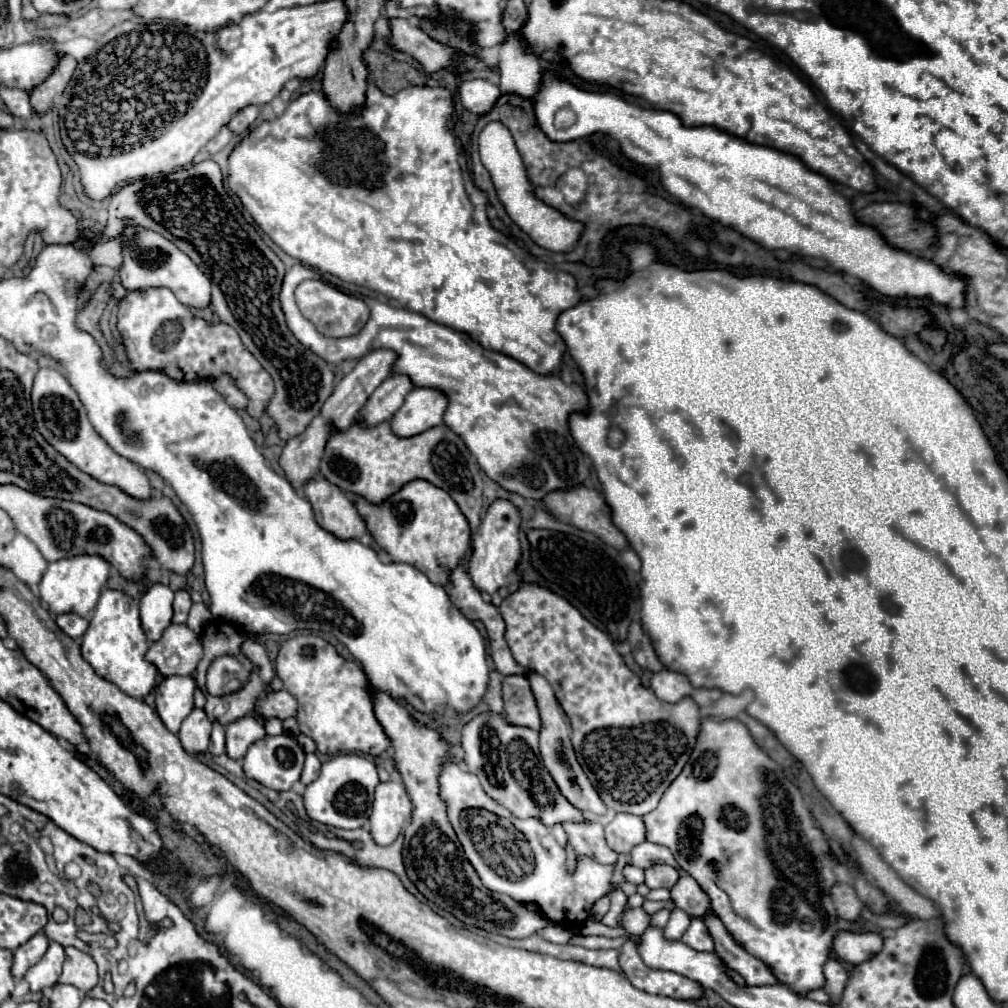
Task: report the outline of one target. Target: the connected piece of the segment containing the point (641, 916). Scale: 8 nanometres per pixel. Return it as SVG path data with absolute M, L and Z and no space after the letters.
M644 908L626 910L626 914L624 914L624 928L626 928L626 932L630 932L632 936L638 936L648 926L650 926L650 914L646 914Z

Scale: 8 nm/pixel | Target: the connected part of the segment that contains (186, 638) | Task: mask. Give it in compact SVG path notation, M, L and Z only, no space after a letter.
M170 624L164 636L146 652L146 660L154 664L162 676L188 676L196 670L200 658L200 638L186 624Z

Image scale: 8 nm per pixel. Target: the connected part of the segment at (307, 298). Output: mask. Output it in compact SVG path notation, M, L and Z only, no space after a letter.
M306 280L296 288L296 304L300 308L300 312L316 326L316 330L324 336L334 336L334 338L342 338L342 336L352 336L358 334L362 330L362 326L368 322L370 310L368 306L354 296L348 296L344 292L340 292L338 288L322 282L322 280Z

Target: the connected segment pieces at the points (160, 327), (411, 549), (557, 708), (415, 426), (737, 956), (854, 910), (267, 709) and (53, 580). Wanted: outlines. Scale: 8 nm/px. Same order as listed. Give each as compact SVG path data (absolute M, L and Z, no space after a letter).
M148 288L128 292L118 304L118 330L134 370L162 370L172 378L200 380L228 372L240 390L250 398L248 414L258 418L274 394L270 374L244 348L236 330L228 324L206 324L194 318L190 308L180 304L168 288Z
M408 482L402 486L402 490L394 492L390 498L386 498L386 502L380 504L366 502L366 498L354 494L354 504L366 520L376 544L384 548L394 562L412 564L414 568L422 570L434 584L446 586L450 570L458 566L458 560L470 546L468 520L450 494L432 482Z
M530 672L528 674L528 680L530 680L530 686L532 686L532 692L536 696L536 704L538 704L538 710L540 710L540 718L542 718L542 728L540 728L540 754L542 754L542 762L544 766L548 768L550 776L554 778L556 786L560 788L562 796L572 804L576 806L578 810L582 810L584 814L592 814L592 816L600 816L602 814L602 800L598 796L598 792L594 790L594 786L590 784L590 780L586 778L582 766L578 764L576 760L576 754L574 754L574 748L572 748L572 742L570 742L570 724L566 722L564 718L564 710L562 706L558 704L556 696L554 696L554 690L552 686L548 684L548 680L544 680L540 674L536 672Z
M414 388L392 418L394 434L408 438L442 424L448 398L438 388Z
M712 910L706 912L704 922L706 922L706 928L710 930L710 936L714 938L714 952L726 962L726 966L730 966L730 970L738 972L746 980L746 984L762 986L762 984L776 984L778 982L764 962L750 956L746 950L742 950L732 940L732 936L728 934L724 924L720 922L720 918Z
M838 882L838 884L832 886L830 896L834 900L834 906L836 906L836 912L838 912L840 918L850 920L850 922L858 920L864 904L860 902L860 898L856 896L856 890L852 886Z
M286 690L280 692L272 692L270 696L262 696L256 700L256 710L266 718L278 718L278 720L286 720L296 716L298 712L298 702L292 694L288 694Z
M74 556L74 558L64 558L58 562L48 564L38 592L40 592L40 600L46 602L48 610L54 614L66 614L66 612L74 612L78 616L88 616L88 612L96 606L96 600L100 596L102 586L108 580L108 562L100 556Z

